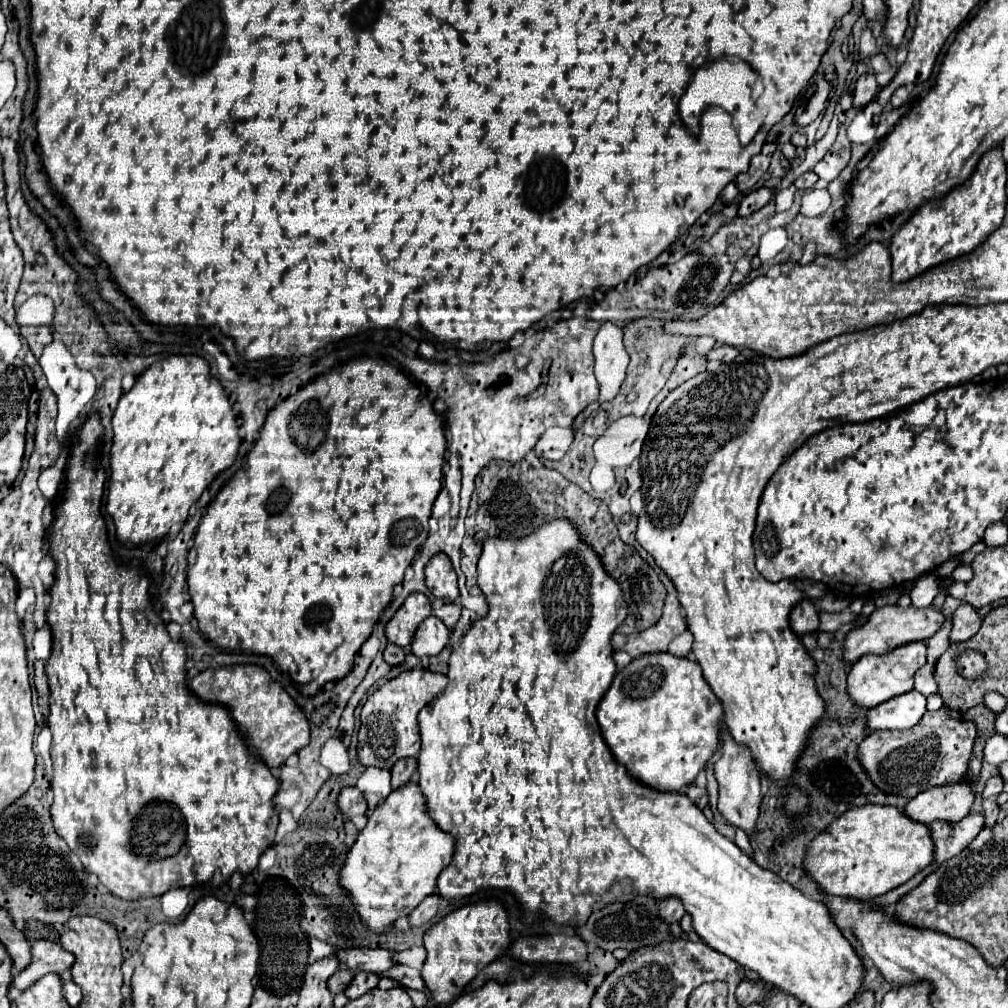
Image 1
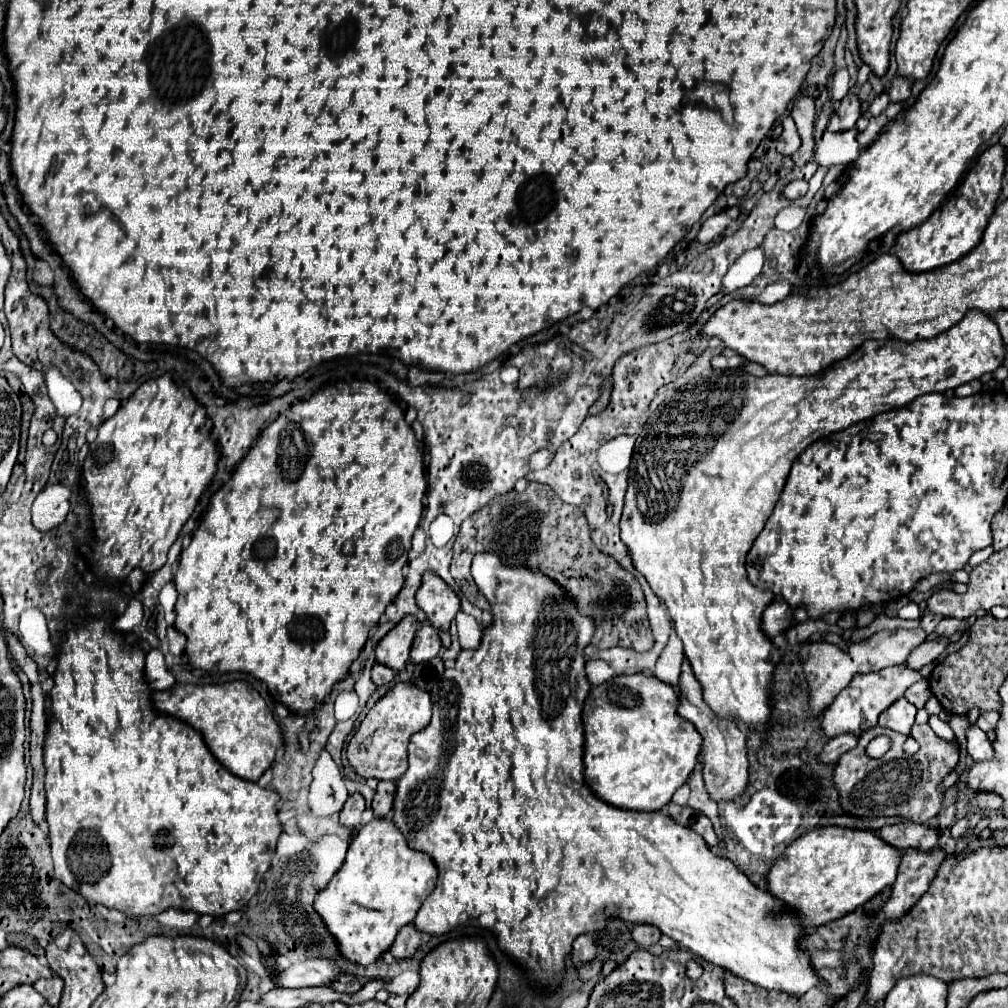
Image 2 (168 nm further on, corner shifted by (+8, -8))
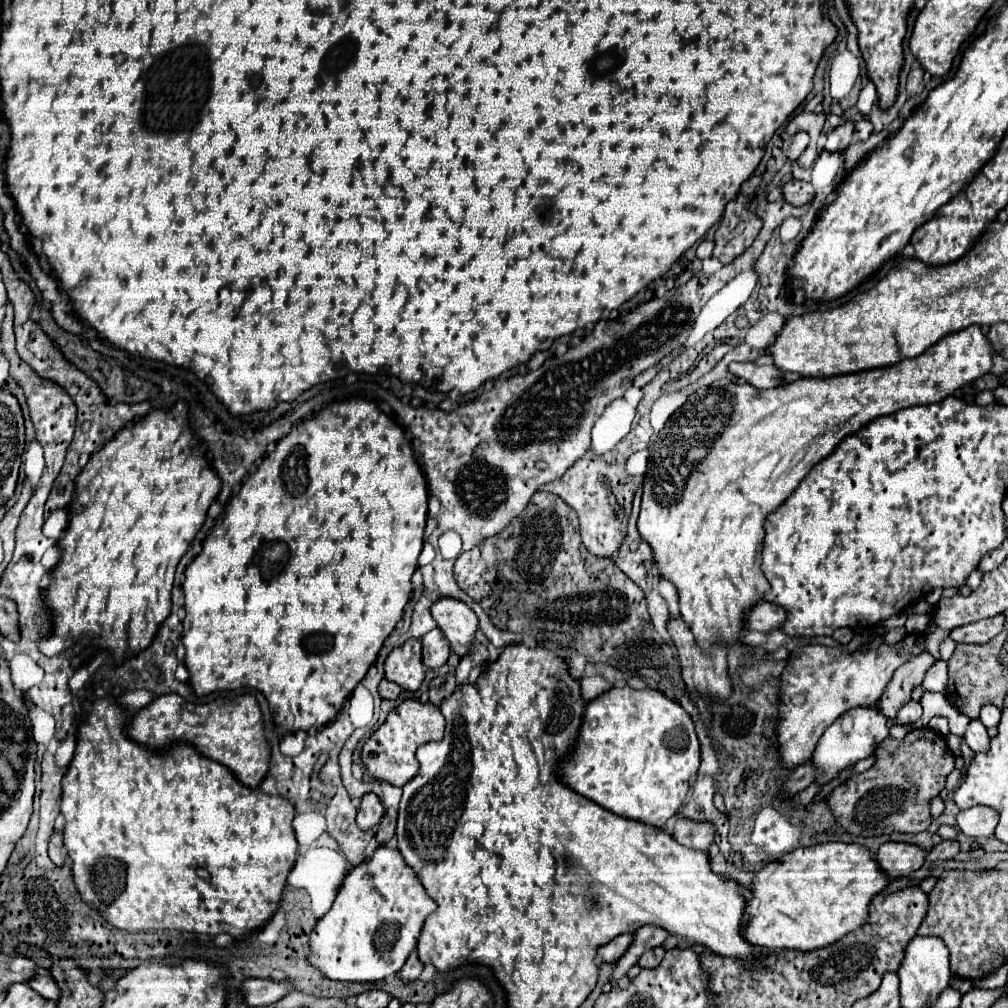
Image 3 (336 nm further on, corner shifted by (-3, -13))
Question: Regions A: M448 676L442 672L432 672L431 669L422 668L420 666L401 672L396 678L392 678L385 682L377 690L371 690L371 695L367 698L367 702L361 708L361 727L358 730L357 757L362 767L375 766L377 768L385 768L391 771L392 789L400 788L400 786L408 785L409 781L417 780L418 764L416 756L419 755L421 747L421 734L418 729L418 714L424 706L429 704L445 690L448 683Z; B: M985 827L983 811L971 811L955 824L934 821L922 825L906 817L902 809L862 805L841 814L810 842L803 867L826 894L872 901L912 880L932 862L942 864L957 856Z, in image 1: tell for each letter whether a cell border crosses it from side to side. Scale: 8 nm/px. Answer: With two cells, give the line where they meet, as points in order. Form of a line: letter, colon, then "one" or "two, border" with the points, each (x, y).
A: two, border (415, 757), (401, 757), (390, 769)
B: two, border (928, 825), (933, 844), (934, 860)

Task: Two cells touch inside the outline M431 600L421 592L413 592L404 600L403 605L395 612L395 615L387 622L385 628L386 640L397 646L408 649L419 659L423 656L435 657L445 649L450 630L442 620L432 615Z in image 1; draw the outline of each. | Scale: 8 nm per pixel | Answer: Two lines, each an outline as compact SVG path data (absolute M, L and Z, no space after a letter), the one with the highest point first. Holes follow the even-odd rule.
M413 592L404 600L403 605L387 622L386 640L397 646L409 649L413 635L420 622L432 615L431 600L421 592Z
M430 615L420 622L408 649L419 659L423 656L435 657L445 649L450 630L442 620Z

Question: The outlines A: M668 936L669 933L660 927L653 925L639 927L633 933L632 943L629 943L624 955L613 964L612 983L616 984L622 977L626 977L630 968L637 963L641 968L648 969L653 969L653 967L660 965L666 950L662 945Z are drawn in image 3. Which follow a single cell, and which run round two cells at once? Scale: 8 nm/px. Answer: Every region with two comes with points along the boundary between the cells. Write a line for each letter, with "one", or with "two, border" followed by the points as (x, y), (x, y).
A: two, border (661, 946), (656, 945), (647, 948), (640, 955), (638, 962)

